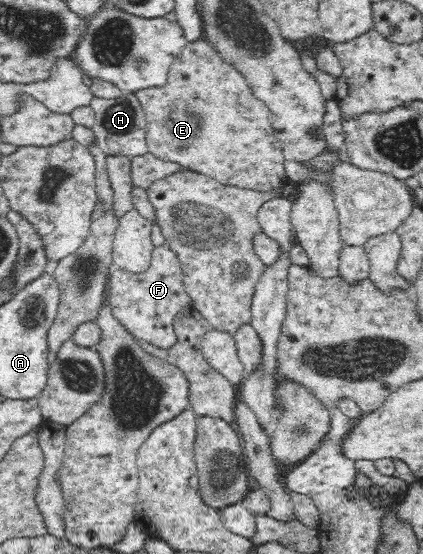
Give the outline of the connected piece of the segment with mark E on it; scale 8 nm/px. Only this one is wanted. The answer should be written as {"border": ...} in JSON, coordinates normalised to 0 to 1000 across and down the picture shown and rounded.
{"border":[[[485,70],[444,76],[416,99],[392,152],[319,168],[343,204],[343,255],[355,278],[437,305],[501,319],[511,329],[610,347],[641,347],[683,329],[676,321],[669,260],[643,233],[629,188],[596,171],[584,144]]]}

